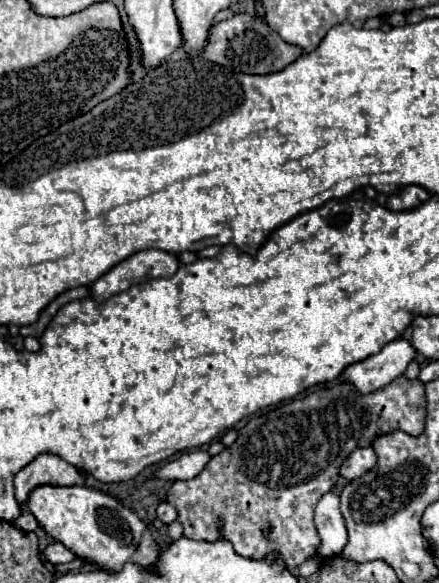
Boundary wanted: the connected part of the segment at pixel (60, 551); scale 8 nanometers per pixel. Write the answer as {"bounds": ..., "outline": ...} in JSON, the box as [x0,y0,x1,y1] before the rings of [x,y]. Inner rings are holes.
{"bounds":[42,543,76,565],"outline":[[[50,543],[46,549],[44,549],[44,553],[42,553],[42,557],[44,557],[44,561],[48,561],[48,563],[52,563],[52,565],[60,565],[60,563],[70,563],[76,555],[72,553],[72,551],[68,551],[62,543]]]}

